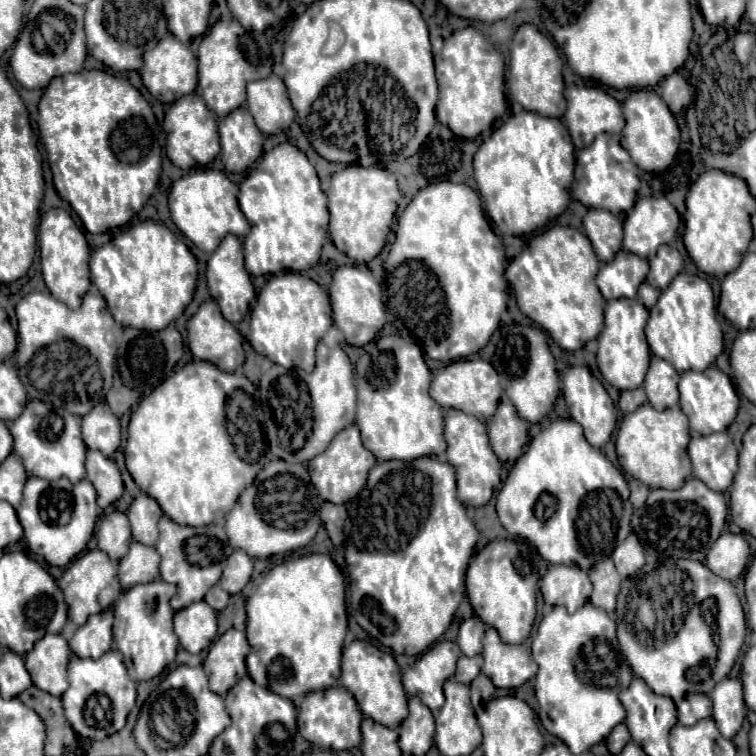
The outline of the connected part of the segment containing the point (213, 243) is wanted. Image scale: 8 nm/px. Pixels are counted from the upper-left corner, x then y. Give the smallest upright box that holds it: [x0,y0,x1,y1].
[169,168,251,252]

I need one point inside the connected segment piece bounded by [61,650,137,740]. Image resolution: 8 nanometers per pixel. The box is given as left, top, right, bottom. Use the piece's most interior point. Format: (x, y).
(108, 675)

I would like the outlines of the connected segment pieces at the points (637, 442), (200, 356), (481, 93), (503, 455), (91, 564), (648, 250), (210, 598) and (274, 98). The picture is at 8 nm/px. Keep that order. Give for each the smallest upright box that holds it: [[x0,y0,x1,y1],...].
[[615,404,691,490],[187,300,245,372],[435,28,505,140],[487,398,529,462],[59,550,121,626],[623,198,679,258],[205,586,229,610],[247,74,295,134]]

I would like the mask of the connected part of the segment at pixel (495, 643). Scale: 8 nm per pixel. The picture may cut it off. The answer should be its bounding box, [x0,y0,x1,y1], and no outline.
[481,628,537,688]

